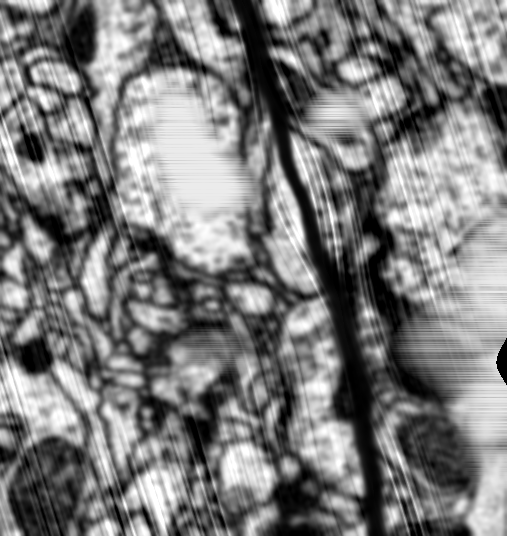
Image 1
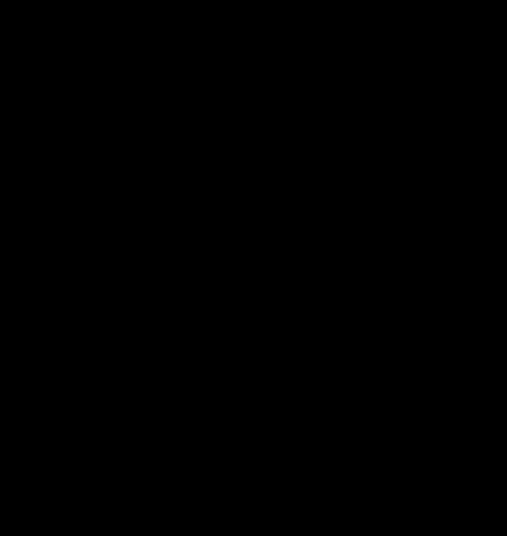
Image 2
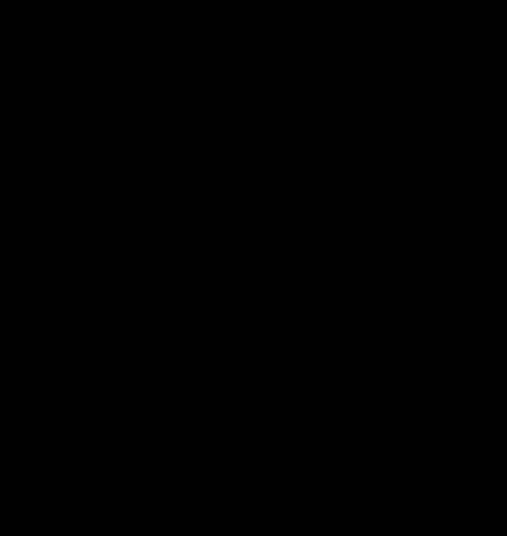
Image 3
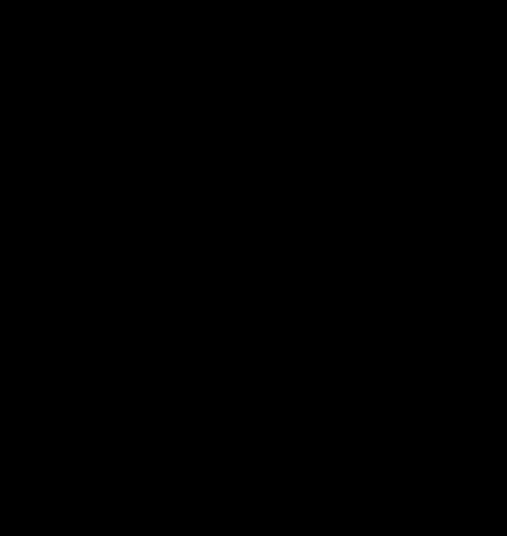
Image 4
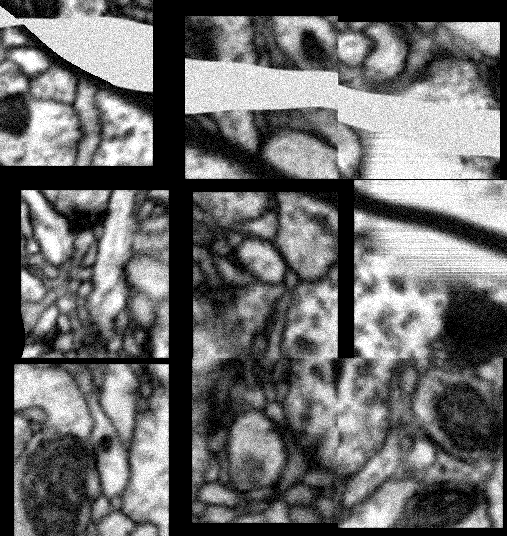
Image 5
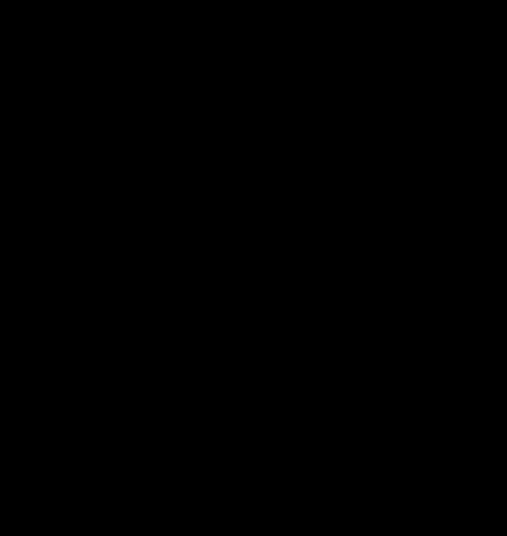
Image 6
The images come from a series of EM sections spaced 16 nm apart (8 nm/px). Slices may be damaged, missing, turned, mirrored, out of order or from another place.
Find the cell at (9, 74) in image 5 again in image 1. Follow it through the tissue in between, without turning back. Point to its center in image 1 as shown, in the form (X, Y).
(49, 174)

